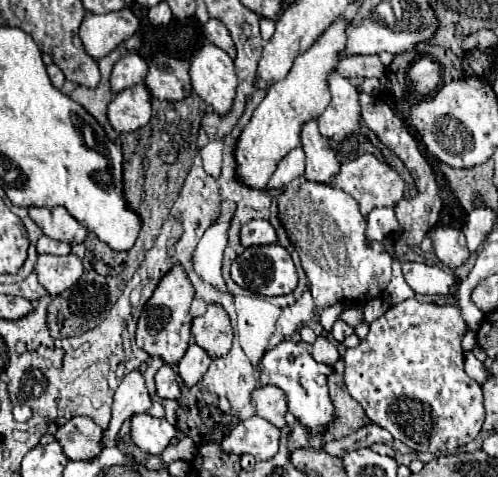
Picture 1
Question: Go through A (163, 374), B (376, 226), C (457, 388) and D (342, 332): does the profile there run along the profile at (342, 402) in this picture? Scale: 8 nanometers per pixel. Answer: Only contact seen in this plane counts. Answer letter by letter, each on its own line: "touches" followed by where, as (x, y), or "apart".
A: apart
B: apart
C: touches (355, 399)
D: apart

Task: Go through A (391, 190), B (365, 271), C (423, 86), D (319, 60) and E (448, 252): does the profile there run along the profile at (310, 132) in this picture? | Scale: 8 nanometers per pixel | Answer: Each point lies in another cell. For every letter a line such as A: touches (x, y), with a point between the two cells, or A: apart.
A: touches (335, 173)
B: touches (316, 181)
C: apart
D: touches (302, 126)
E: apart

